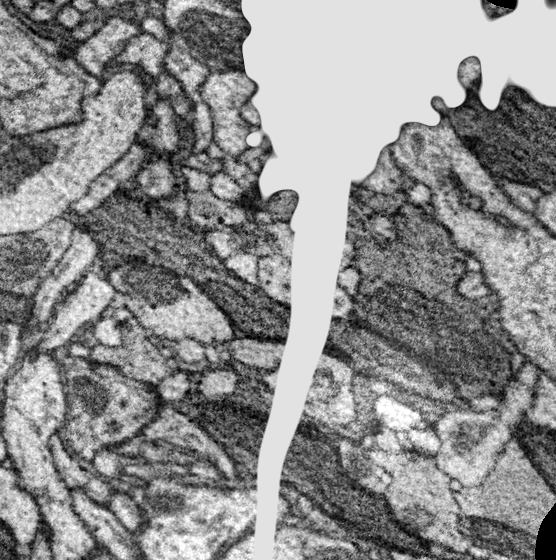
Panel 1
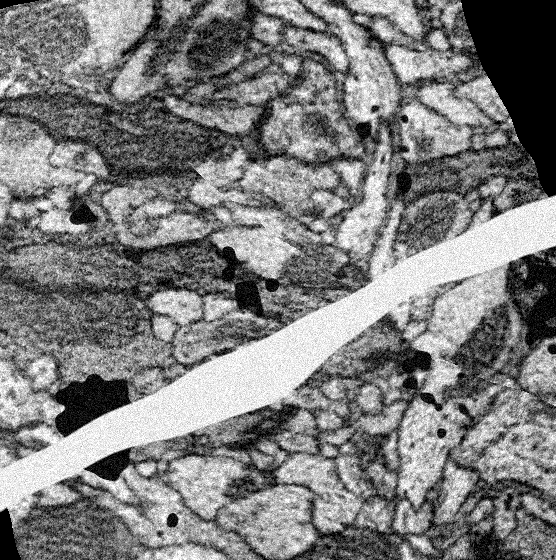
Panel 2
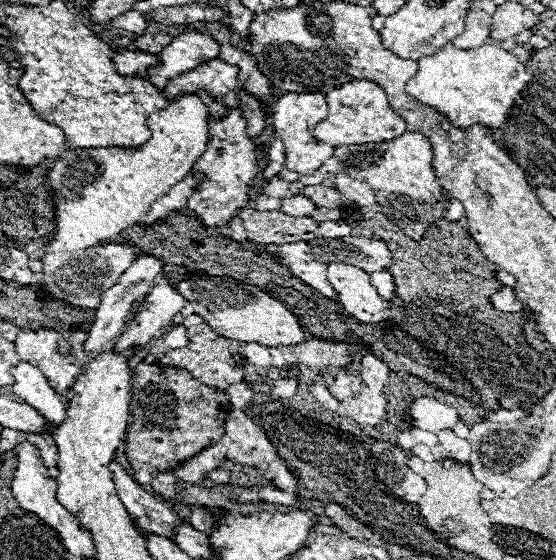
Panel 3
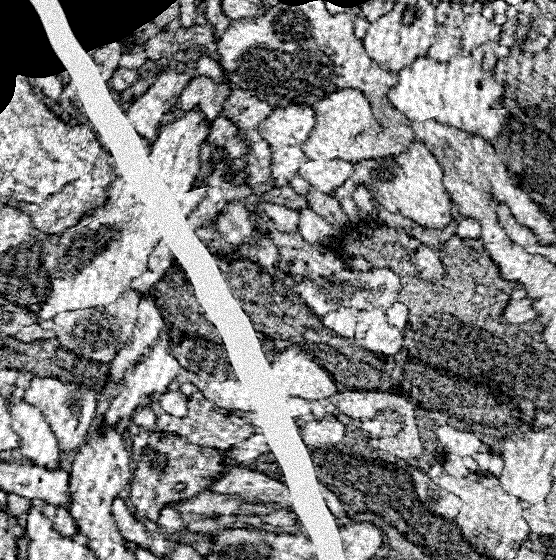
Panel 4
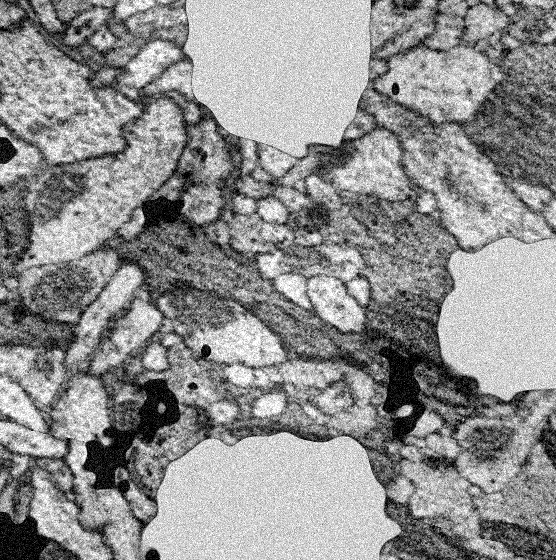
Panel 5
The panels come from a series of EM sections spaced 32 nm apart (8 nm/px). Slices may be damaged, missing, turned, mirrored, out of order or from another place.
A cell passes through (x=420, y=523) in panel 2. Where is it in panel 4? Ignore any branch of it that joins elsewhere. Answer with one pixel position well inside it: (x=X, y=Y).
(x=211, y=96)

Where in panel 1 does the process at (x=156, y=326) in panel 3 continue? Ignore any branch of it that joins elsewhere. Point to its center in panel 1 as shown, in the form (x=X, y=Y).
(x=96, y=293)

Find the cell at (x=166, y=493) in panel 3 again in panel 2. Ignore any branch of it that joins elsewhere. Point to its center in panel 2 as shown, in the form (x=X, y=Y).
(x=292, y=64)

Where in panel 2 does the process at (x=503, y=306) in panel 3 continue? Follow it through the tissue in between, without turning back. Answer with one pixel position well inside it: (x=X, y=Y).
(x=43, y=369)

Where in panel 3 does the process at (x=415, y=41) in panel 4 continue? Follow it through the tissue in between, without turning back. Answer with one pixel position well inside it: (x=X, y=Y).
(x=434, y=17)

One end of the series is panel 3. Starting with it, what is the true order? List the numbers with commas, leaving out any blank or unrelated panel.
3, 5, 1, 4, 2

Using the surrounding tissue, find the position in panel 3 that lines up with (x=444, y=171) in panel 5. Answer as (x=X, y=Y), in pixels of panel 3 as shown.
(x=472, y=177)

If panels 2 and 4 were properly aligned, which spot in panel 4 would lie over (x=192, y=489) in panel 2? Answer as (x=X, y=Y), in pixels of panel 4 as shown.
(x=430, y=184)

